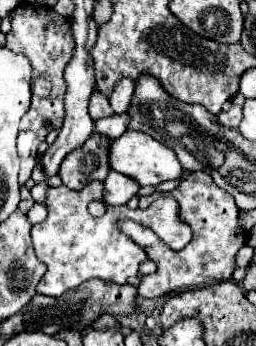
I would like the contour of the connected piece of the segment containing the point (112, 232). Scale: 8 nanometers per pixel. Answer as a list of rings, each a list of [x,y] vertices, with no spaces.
[[[91,181],[91,185],[85,185],[81,191],[73,191],[65,185],[47,189],[45,203],[49,215],[43,223],[33,225],[31,229],[35,253],[47,265],[47,273],[43,275],[43,281],[39,283],[37,289],[41,295],[61,297],[65,291],[75,289],[77,285],[89,279],[103,279],[103,281],[113,281],[117,285],[125,285],[127,277],[135,277],[139,263],[145,261],[147,255],[125,233],[121,233],[121,229],[117,227],[119,217],[137,219],[139,223],[183,223],[179,221],[179,207],[175,205],[173,197],[161,197],[153,201],[151,209],[147,211],[141,209],[131,211],[123,205],[123,207],[107,207],[107,213],[99,219],[91,217],[87,213],[87,203],[93,199],[101,199],[101,191],[103,191],[101,181]]]

